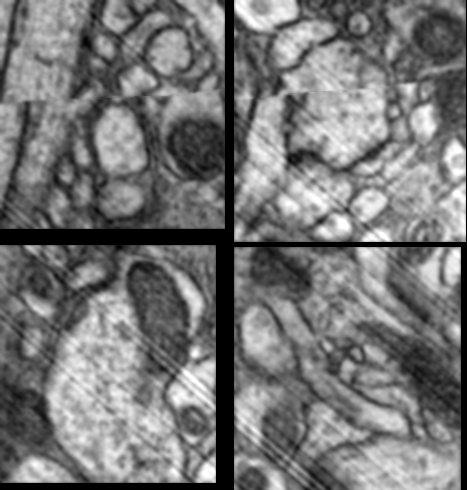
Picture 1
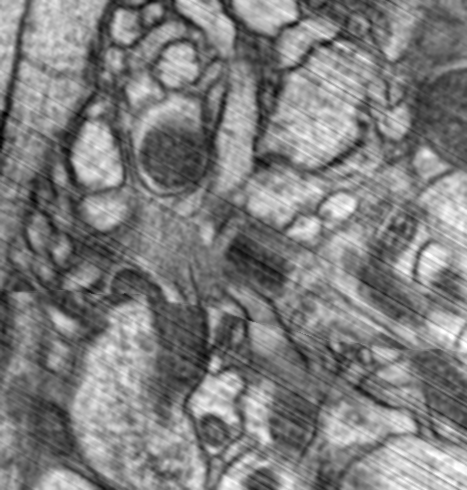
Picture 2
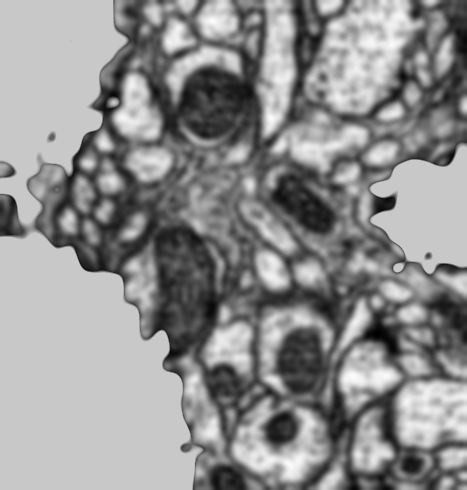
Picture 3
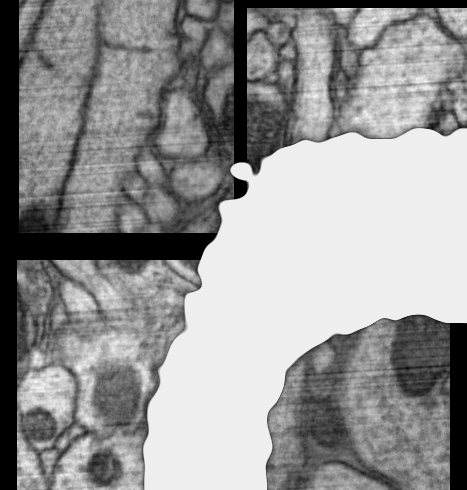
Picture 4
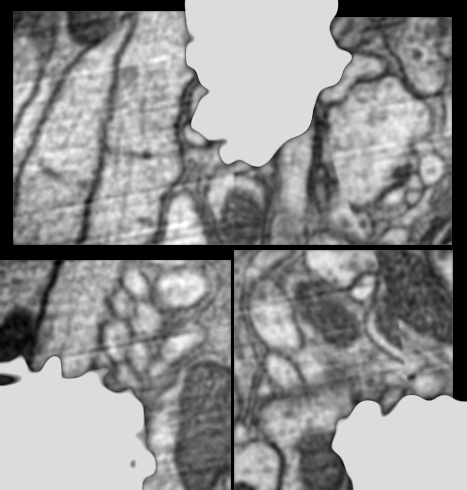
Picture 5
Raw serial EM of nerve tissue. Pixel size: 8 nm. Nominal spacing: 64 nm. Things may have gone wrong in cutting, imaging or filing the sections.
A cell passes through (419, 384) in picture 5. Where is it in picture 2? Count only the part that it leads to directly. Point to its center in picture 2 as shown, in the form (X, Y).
(400, 374)

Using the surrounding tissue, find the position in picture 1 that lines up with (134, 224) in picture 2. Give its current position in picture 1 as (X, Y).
(159, 208)

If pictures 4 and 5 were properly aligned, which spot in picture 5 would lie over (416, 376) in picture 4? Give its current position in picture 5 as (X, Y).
(199, 474)

